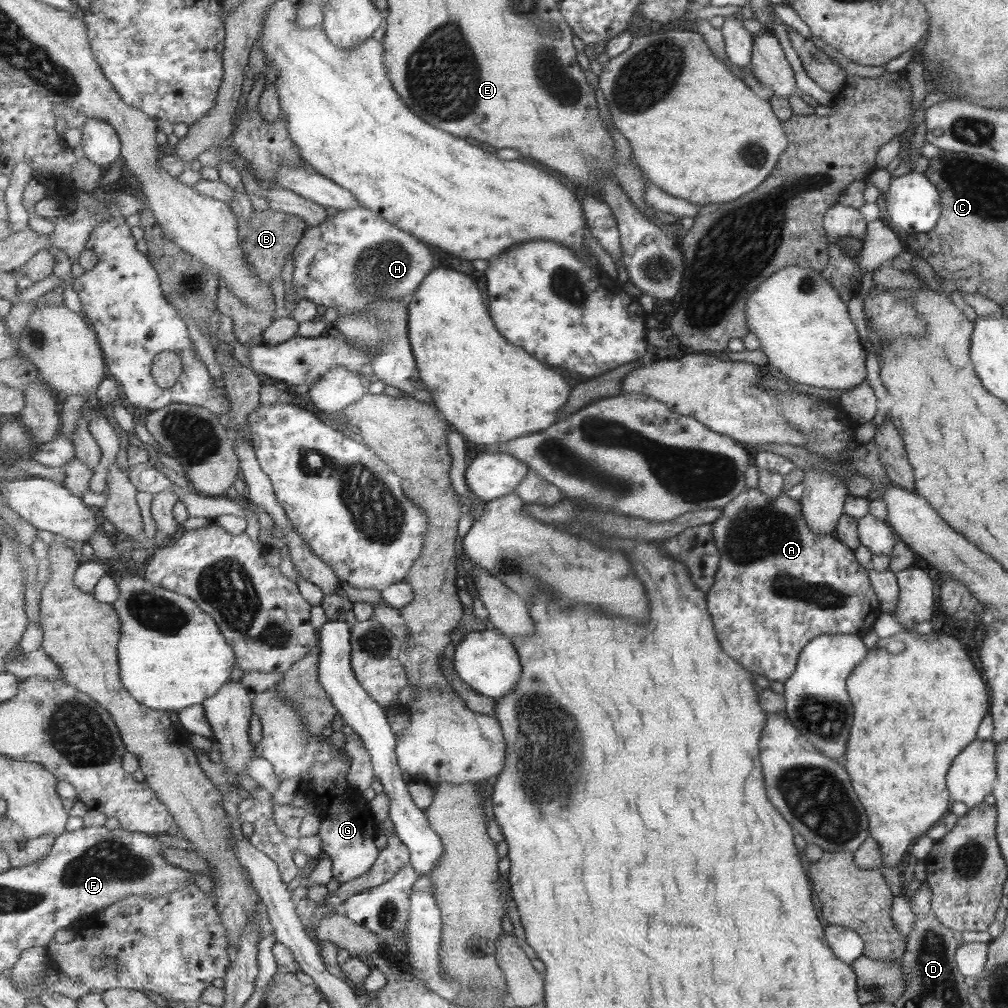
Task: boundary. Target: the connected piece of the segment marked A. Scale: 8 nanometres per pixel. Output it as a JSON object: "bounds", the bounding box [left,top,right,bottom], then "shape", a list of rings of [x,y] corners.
{"bounds":[708,488,879,683],"shape":[[[749,488],[737,497],[729,501],[724,508],[724,515],[713,524],[714,535],[717,546],[721,551],[721,564],[716,574],[715,582],[708,593],[708,609],[710,610],[714,621],[716,622],[716,631],[724,651],[730,654],[745,670],[753,671],[753,674],[763,675],[768,681],[784,683],[792,676],[796,668],[796,662],[799,660],[800,650],[808,644],[812,638],[820,634],[858,634],[858,637],[864,636],[865,632],[871,628],[879,614],[879,603],[876,594],[873,594],[874,587],[870,583],[867,567],[857,564],[853,551],[845,546],[839,539],[831,535],[822,535],[814,533],[808,529],[804,521],[803,514],[797,512],[797,500],[787,497],[785,494],[777,498],[766,498],[763,493],[757,491],[757,488]]]}

